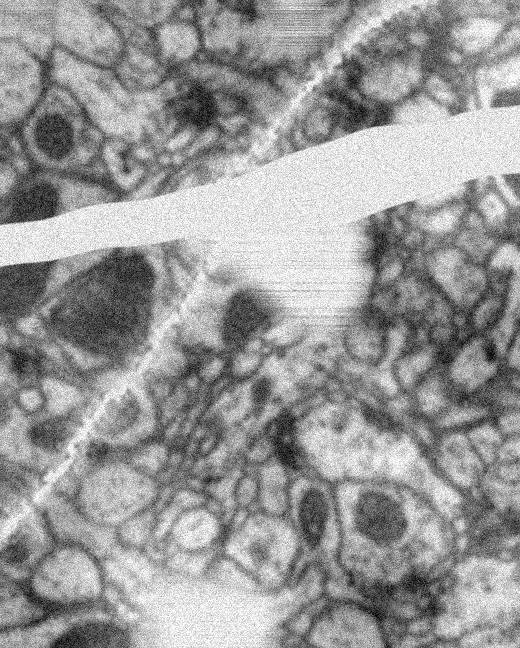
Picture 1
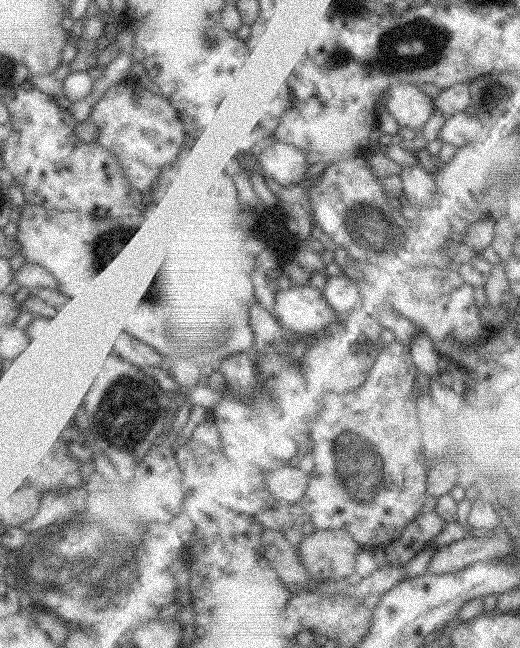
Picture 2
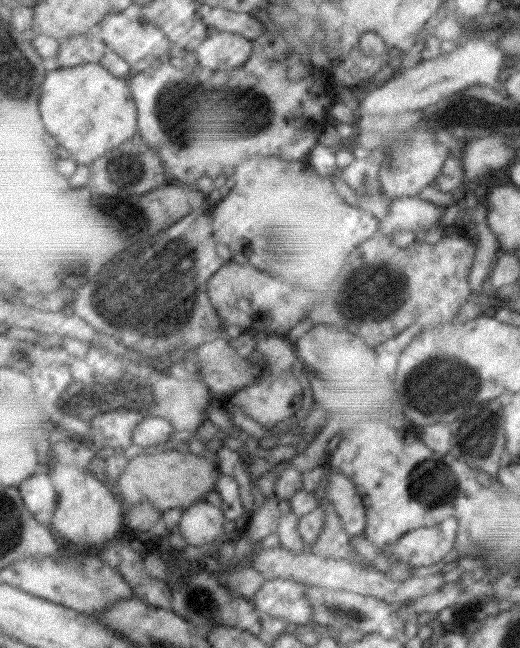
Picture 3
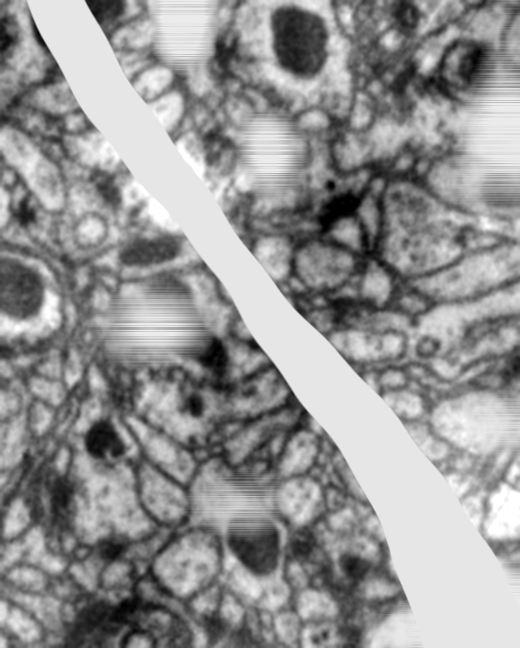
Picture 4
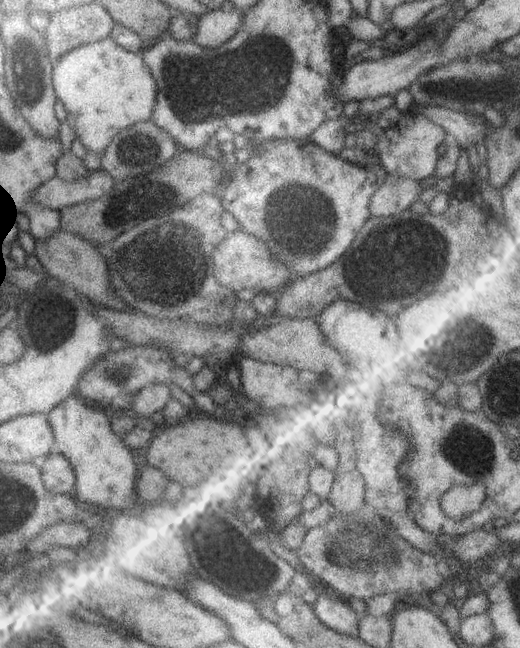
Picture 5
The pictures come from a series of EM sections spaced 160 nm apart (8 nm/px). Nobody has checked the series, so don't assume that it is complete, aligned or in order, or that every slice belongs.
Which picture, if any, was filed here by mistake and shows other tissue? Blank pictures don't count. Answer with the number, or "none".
2

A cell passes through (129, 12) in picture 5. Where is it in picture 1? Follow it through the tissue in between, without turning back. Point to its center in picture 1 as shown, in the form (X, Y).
(87, 32)

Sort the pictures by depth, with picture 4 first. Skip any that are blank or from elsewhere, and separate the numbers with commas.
4, 1, 3, 5

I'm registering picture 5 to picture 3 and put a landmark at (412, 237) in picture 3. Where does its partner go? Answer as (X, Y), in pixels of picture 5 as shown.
(424, 207)

